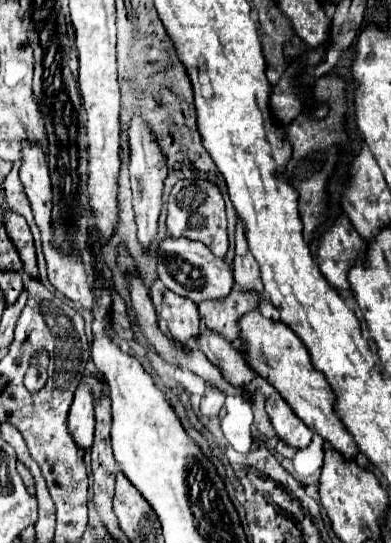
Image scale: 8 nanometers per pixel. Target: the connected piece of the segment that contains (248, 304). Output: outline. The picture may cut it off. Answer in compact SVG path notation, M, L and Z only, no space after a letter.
M233 288L233 292L225 300L207 300L199 302L199 314L211 332L219 332L225 340L237 342L239 340L239 318L245 312L255 310L259 304L255 294L241 292L239 288Z

